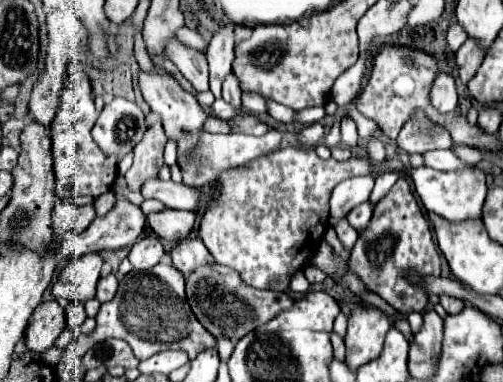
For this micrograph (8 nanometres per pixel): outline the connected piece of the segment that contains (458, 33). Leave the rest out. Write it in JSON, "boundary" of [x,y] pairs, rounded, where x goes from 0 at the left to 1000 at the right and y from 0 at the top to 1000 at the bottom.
{"boundary":[[[901,60],[889,81],[889,149],[897,149],[897,139],[905,139],[924,102],[928,102],[924,81],[909,60]]]}

